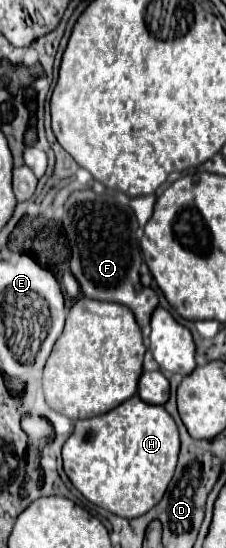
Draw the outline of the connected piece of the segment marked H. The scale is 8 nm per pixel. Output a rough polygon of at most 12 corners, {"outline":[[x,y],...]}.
{"outline":[[132,396],[76,422],[62,458],[84,498],[136,518],[164,496],[180,438]]}

